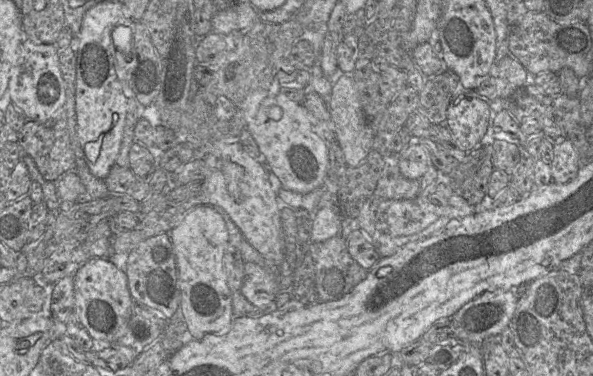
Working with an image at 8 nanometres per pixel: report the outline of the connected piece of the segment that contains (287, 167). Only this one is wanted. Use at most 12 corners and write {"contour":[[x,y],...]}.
{"contour":[[280,90],[243,101],[246,129],[286,189],[324,185],[328,144]]}

